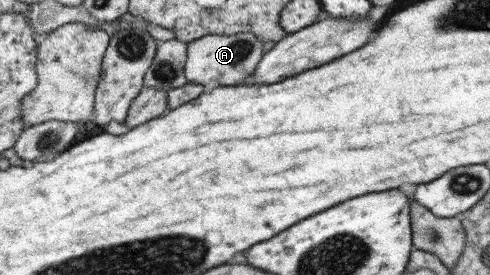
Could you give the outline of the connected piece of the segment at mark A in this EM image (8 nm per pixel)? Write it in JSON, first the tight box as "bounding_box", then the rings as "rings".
{"bounding_box":[183,32,262,86],"rings":[[[248,32],[234,35],[203,35],[186,44],[183,74],[186,83],[208,85],[216,81],[223,86],[245,83],[262,57],[262,41]]]}

